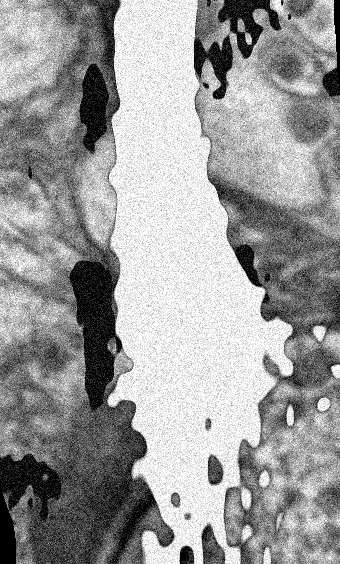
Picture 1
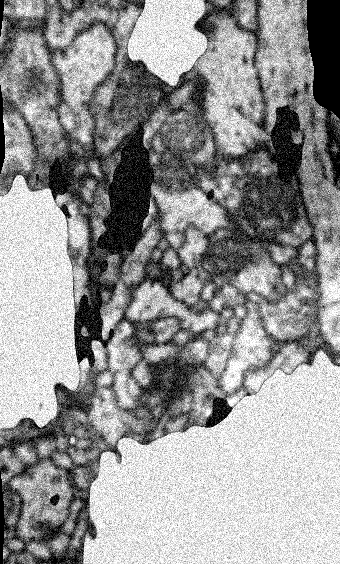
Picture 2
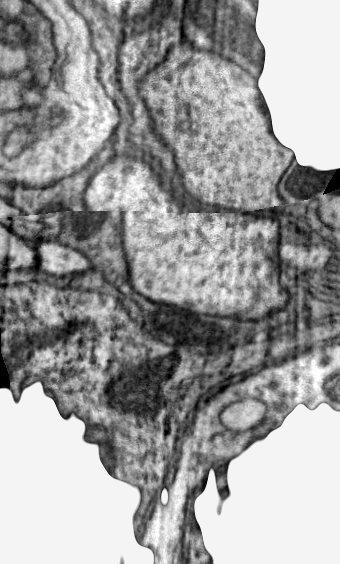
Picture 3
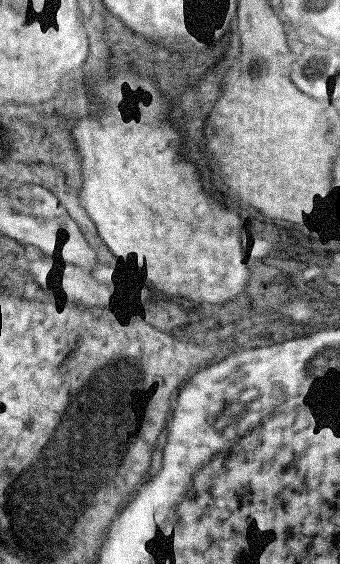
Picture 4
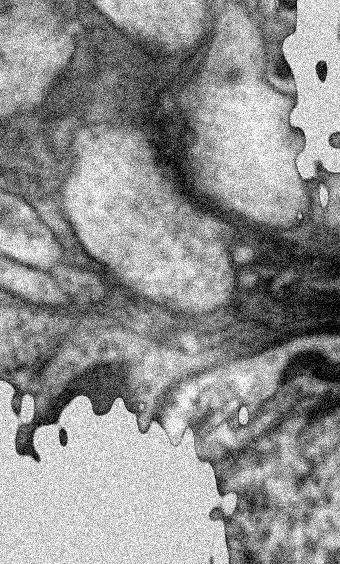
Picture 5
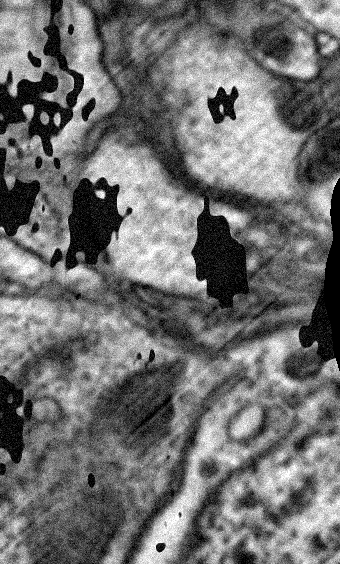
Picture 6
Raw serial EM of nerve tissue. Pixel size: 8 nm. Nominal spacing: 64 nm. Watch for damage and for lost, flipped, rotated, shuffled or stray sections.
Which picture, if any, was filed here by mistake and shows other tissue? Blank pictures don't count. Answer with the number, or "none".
2

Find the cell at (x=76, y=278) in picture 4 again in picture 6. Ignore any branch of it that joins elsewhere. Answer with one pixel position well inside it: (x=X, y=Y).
(x=5, y=259)

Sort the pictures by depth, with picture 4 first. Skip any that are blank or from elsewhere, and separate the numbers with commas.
4, 5, 1, 6, 3

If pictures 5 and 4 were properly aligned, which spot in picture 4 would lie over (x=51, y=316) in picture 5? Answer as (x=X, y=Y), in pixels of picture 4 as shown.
(x=73, y=308)

